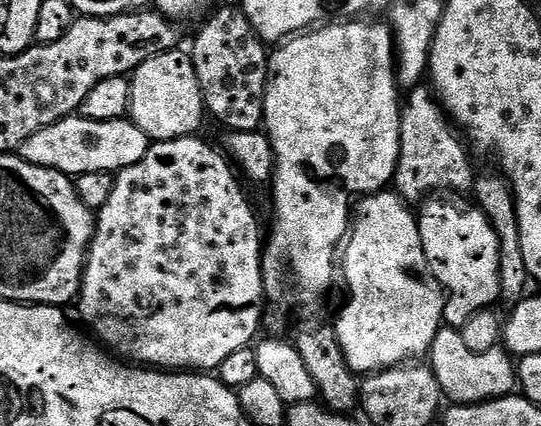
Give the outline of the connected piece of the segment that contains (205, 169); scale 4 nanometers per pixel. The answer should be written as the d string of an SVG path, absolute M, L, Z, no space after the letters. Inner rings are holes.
M201 136L153 142L143 160L131 164L116 175L111 196L96 215L93 242L89 245L89 256L85 259L81 293L77 295L75 309L78 316L98 334L96 337L114 355L130 363L144 364L146 367L160 368L166 372L213 372L221 367L227 356L231 356L231 352L239 352L239 348L250 345L258 337L256 334L261 321L266 321L265 281L261 271L263 228L261 232L261 226L257 223L257 218L253 215L240 184L237 183L238 175L230 159L220 149L218 150L208 146Z

